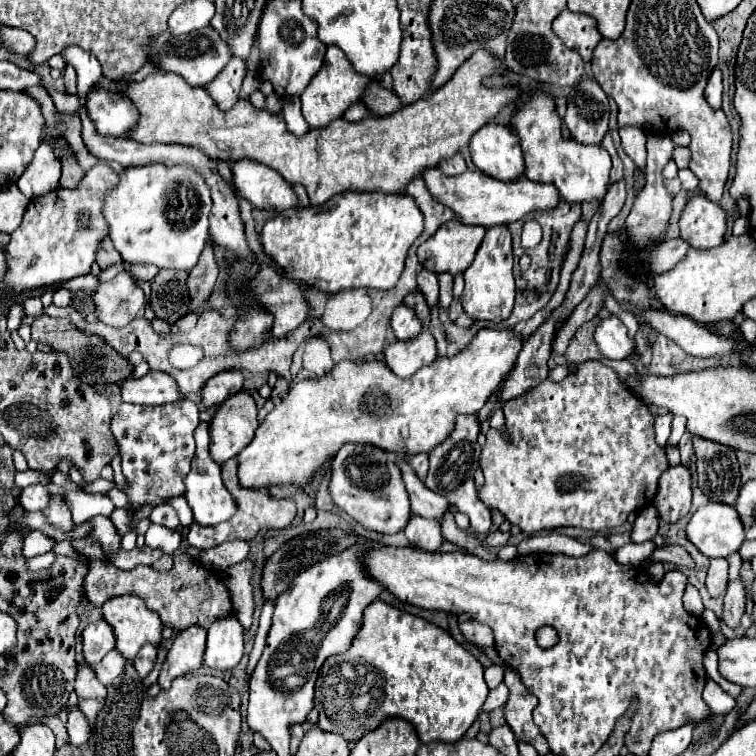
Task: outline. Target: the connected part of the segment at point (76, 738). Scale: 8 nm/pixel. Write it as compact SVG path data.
M79 708L69 710L69 720L67 720L67 732L69 732L69 742L73 746L81 746L89 742L91 738L91 724L85 720L85 714Z

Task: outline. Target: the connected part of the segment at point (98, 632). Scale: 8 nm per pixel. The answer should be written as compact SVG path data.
M105 620L89 624L83 630L81 638L83 638L83 658L89 666L95 666L97 662L101 662L103 656L115 648L113 628Z

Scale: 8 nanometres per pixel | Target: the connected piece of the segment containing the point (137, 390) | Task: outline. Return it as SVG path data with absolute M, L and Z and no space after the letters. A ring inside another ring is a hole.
M149 370L143 378L129 378L123 384L121 394L123 402L145 404L145 406L181 400L181 390L177 386L177 380L167 372L155 372L155 370Z

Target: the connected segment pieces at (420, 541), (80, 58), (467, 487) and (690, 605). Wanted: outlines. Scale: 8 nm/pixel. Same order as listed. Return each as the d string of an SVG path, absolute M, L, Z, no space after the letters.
M413 514L409 518L409 522L405 526L405 536L409 538L411 544L415 544L417 548L427 550L427 552L437 552L443 542L439 522L433 518L417 516L417 514Z
M65 46L59 56L71 64L77 70L77 94L79 94L80 103L76 114L79 115L79 110L84 106L81 105L81 96L87 94L87 90L99 82L99 78L103 76L101 72L101 64L97 62L97 58L93 58L89 52L77 48L77 46Z
M461 414L457 416L455 428L453 432L431 450L429 454L429 472L427 472L427 480L425 484L433 490L437 490L437 494L443 494L447 498L447 502L469 516L471 520L471 528L477 534L487 534L491 528L491 512L489 508L479 500L477 490L475 490L475 470L479 468L479 456L481 456L481 446L477 442L479 436L479 418L477 414Z
M687 584L683 604L685 604L685 610L689 610L691 614L697 614L697 616L701 616L703 610L705 610L703 602L701 602L701 596L699 596L699 590L693 584Z

